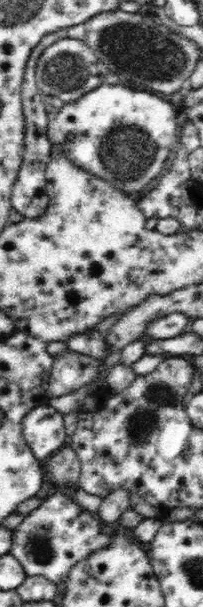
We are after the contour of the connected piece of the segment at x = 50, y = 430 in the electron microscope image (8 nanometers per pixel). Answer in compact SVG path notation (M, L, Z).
M45 404L29 411L22 422L22 434L27 446L42 463L67 446L69 439L63 416L56 408Z

